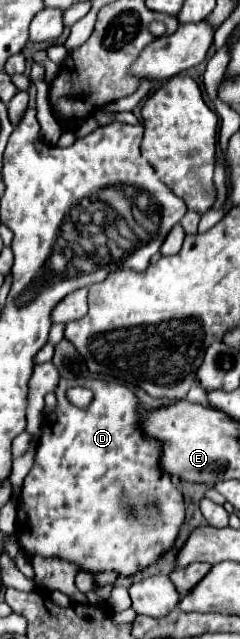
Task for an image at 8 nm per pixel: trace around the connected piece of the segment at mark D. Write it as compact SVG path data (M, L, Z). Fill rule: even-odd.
M60 379L56 399L56 409L44 417L44 431L38 441L34 467L26 475L18 499L18 545L30 557L56 555L78 563L84 571L100 573L114 569L120 575L132 575L154 563L166 549L172 547L184 521L182 495L170 481L170 475L158 469L160 445L142 435L138 425L140 403L130 389L100 379ZM78 385L88 387L94 393L94 399L86 409L74 407L66 397L66 391Z

